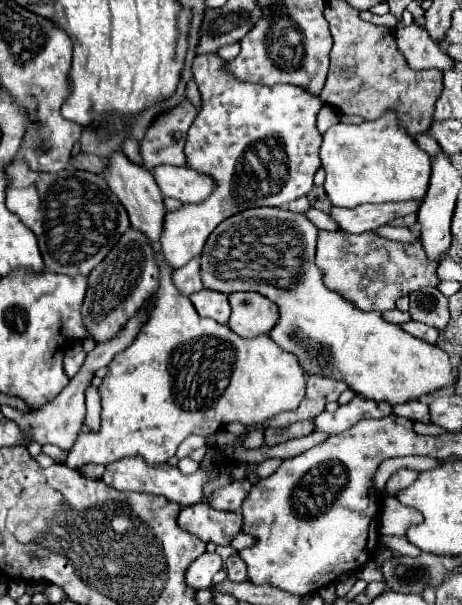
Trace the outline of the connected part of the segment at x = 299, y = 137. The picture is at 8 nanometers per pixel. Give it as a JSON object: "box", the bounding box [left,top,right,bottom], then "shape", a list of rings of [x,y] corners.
{"box":[159,54,323,270],"shape":[[[217,54],[195,56],[191,70],[201,92],[201,110],[189,128],[189,136],[185,142],[185,160],[189,168],[211,176],[215,180],[215,190],[207,200],[199,204],[181,204],[181,208],[177,208],[175,212],[165,214],[165,226],[159,242],[161,242],[161,254],[173,270],[185,266],[191,258],[199,256],[207,236],[225,218],[257,206],[281,208],[291,200],[305,196],[313,186],[315,172],[321,168],[319,158],[321,134],[315,124],[317,112],[323,106],[319,96],[293,84],[259,86],[259,84],[241,84],[231,78],[225,78],[223,60]]]}

